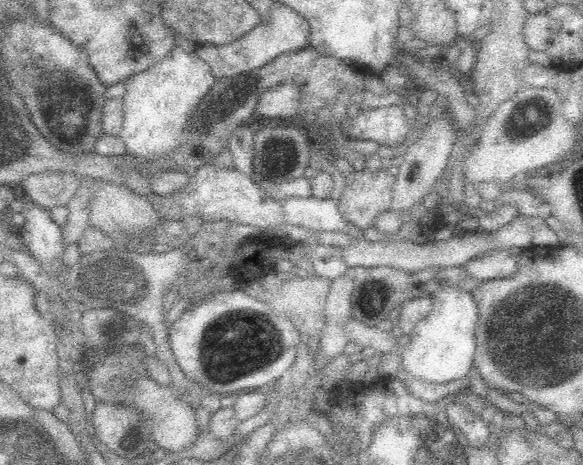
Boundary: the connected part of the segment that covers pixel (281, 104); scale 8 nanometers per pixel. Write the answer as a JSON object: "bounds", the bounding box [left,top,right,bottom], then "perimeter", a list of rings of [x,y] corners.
{"bounds":[256,81,301,119],"perimeter":[[[284,81],[276,84],[262,95],[256,107],[256,113],[270,116],[270,119],[272,117],[288,119],[296,115],[301,95],[294,82]]]}

